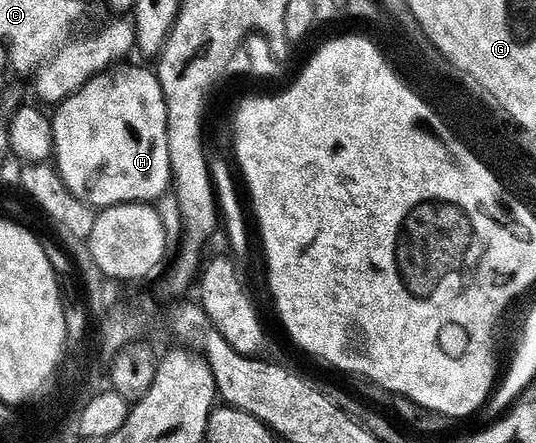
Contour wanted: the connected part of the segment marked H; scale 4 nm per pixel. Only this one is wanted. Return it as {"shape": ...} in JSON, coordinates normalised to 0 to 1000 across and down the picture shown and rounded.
{"shape":[[[224,144],[166,181],[136,217],[101,242],[95,266],[103,318],[99,366],[136,442],[172,470],[231,465],[235,456],[289,460],[321,427],[315,361],[315,262],[308,208],[287,156]]]}

